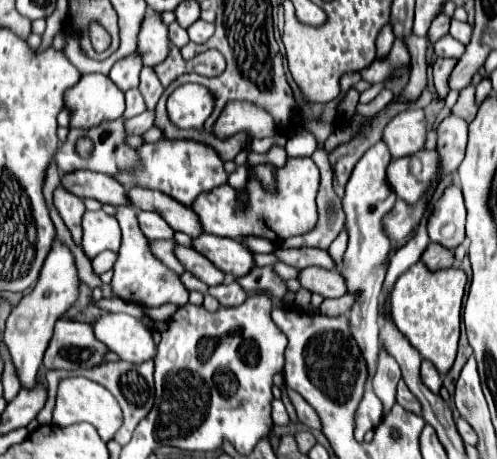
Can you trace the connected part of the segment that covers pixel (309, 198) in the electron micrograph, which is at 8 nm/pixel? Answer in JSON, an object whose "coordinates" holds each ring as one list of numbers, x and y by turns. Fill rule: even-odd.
{"coordinates":[[296,157,288,159,286,167,276,171,276,181,278,181,278,191,268,193,260,187,258,181,248,181,248,195,250,203,246,207,240,207,236,201,236,191,224,183,220,187,214,187,212,191,200,193,190,209,198,215,202,231,218,237,230,237,230,239,244,239,248,235,258,235,270,241,284,241,294,235,304,235,314,229,318,221,318,211,316,211,316,193,318,193,318,183,320,183,320,173,318,167,310,157]]}

